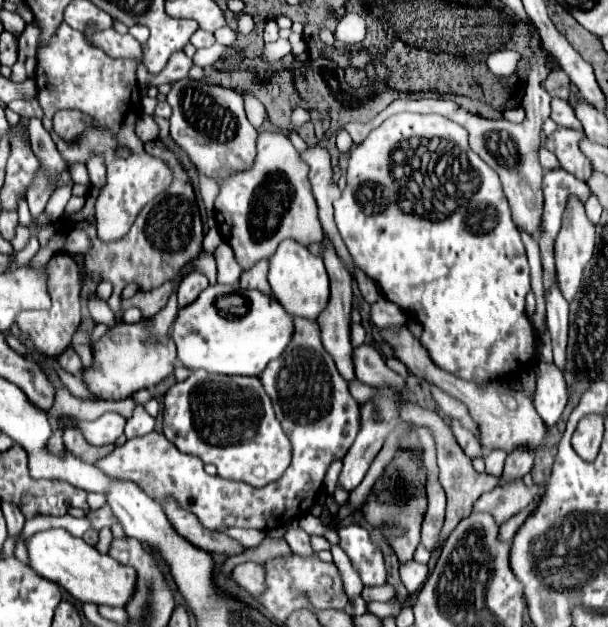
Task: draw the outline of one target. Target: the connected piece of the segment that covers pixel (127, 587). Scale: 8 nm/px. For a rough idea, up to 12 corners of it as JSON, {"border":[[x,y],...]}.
{"border":[[66,529],[28,537],[28,567],[82,603],[124,607],[122,565]]}

